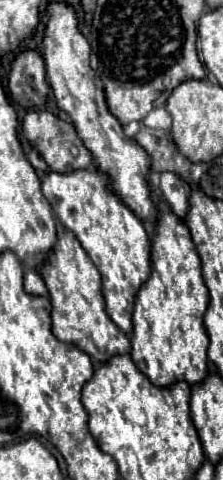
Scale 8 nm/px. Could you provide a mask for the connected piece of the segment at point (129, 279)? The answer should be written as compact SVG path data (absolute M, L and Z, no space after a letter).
M81 169L81 171L71 171L71 173L53 171L43 179L43 195L53 205L53 211L57 215L59 223L75 235L75 239L81 243L81 247L85 249L89 259L99 269L101 279L103 279L103 295L105 295L109 317L113 319L113 323L117 323L117 327L121 331L131 335L135 295L151 275L151 241L149 241L149 235L147 235L141 219L131 209L127 209L119 197L115 197L107 189L107 181L109 181L109 177L97 169L93 169L93 171Z

